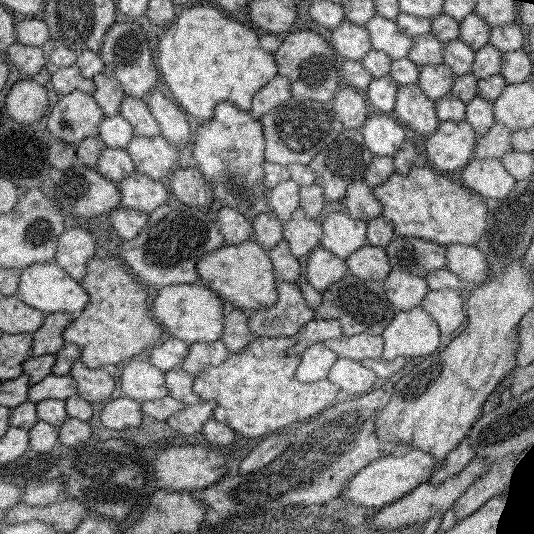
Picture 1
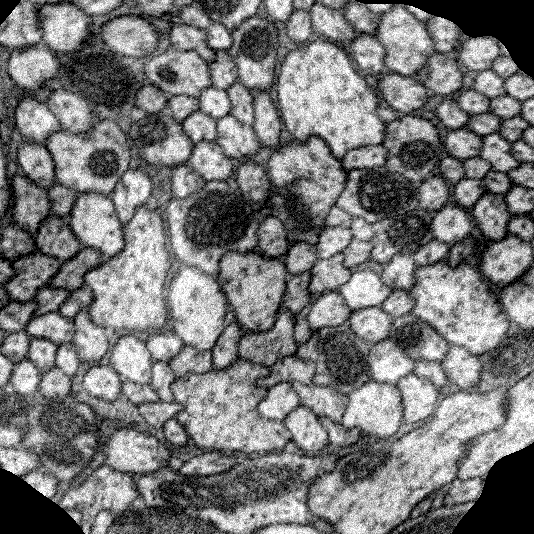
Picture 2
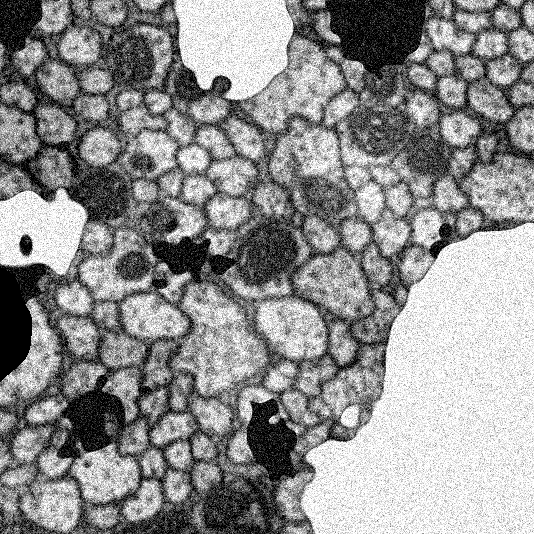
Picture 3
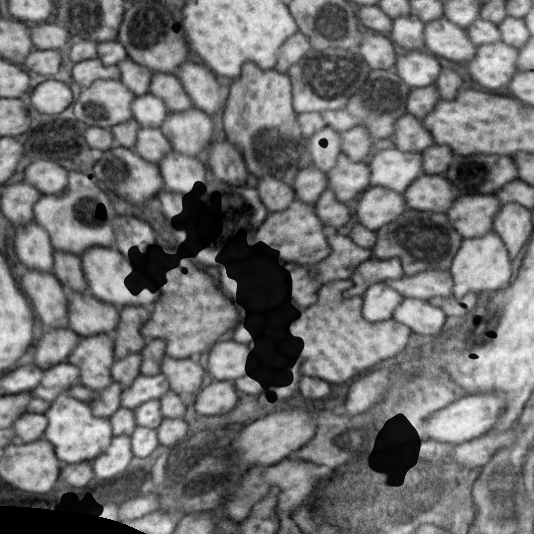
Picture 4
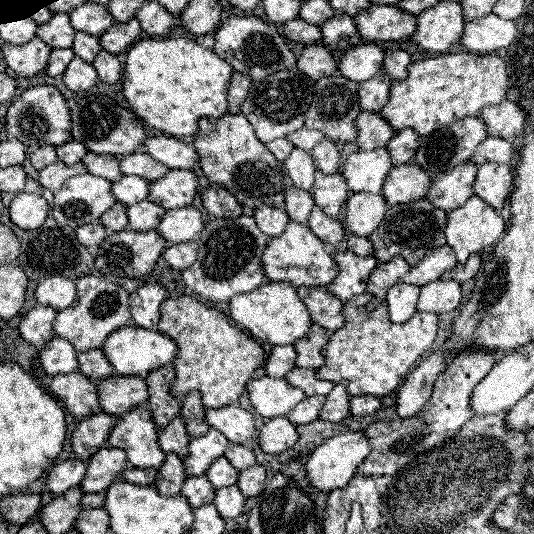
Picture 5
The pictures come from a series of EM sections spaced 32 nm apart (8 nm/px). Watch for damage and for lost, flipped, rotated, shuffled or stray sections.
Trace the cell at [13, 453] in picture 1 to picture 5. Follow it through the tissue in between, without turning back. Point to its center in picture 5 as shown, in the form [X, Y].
[209, 529]

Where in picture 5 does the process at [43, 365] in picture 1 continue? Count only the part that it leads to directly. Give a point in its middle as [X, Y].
[175, 439]

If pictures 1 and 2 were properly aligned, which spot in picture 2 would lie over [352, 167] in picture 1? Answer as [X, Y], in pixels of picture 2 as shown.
[408, 241]

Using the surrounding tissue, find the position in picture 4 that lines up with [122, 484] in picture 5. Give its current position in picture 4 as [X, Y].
[69, 398]

